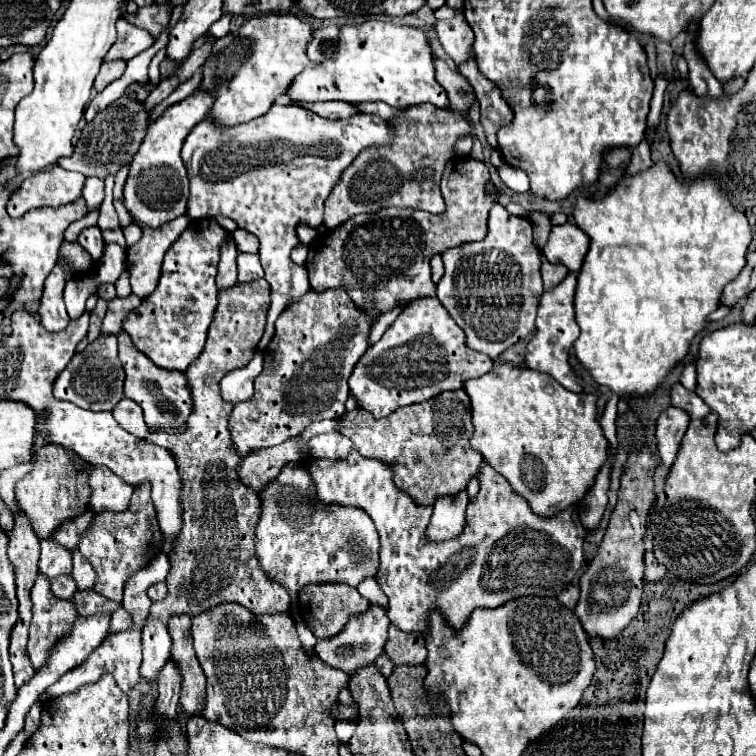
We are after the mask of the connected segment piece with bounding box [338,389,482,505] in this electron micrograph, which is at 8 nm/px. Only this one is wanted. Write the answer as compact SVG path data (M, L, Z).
M458 389L442 391L426 403L400 407L382 419L374 419L364 409L348 411L340 417L346 425L338 431L346 435L364 457L378 457L392 463L396 485L410 493L414 501L420 505L434 505L436 497L464 491L480 469L482 455L468 443L472 437L470 417L470 399L464 389Z

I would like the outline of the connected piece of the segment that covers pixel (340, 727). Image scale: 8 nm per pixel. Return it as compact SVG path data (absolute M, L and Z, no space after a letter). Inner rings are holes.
M356 719L354 721L335 722L335 731L340 742L348 741L352 737L359 721L359 719Z

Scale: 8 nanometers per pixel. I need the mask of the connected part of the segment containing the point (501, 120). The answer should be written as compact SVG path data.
M470 57L470 61L466 61L466 63L462 63L458 67L458 71L468 79L468 83L472 85L472 89L476 93L476 99L480 103L480 113L482 113L480 123L484 127L486 141L492 147L496 147L498 145L496 133L500 127L504 127L512 121L512 111L508 109L506 101L502 99L500 89L486 77L482 77L482 73L476 69L474 57Z

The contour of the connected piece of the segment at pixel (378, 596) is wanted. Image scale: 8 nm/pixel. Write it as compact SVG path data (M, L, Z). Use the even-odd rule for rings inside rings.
M366 577L366 579L358 585L358 593L360 593L362 597L366 597L366 599L368 599L370 603L374 603L374 605L380 605L380 607L384 607L384 609L386 609L386 605L388 605L386 595L382 593L382 589L378 587L378 583L376 583L374 577Z

